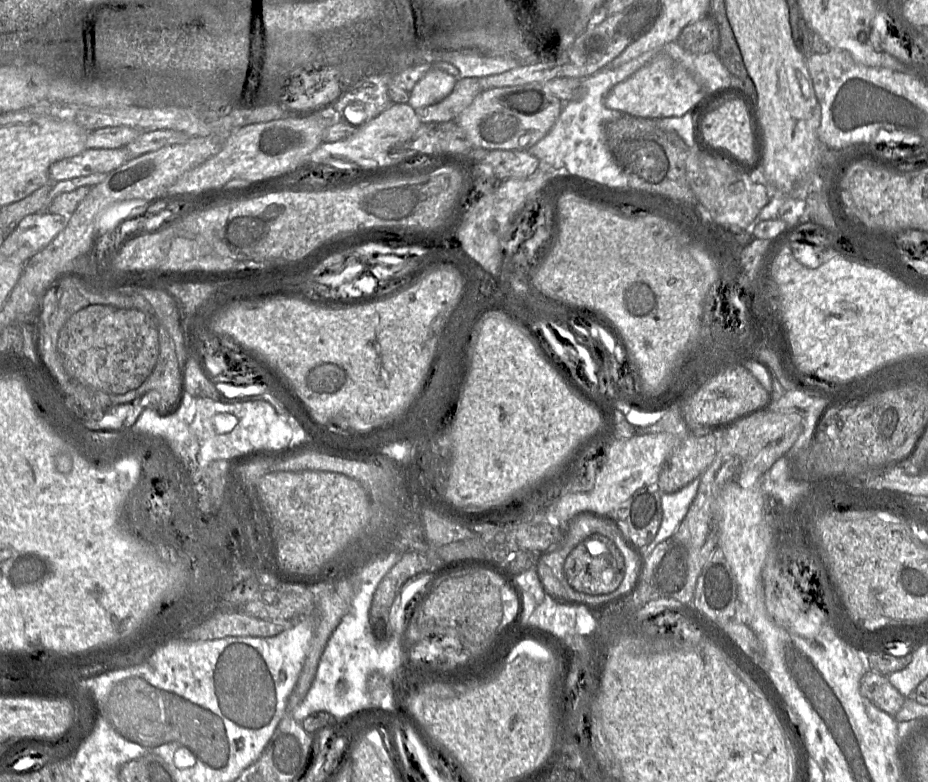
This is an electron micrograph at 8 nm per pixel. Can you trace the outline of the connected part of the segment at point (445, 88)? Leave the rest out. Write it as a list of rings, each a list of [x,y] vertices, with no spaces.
[[[430,69],[410,92],[408,104],[421,108],[436,104],[447,97],[456,84],[456,78],[441,69]]]

